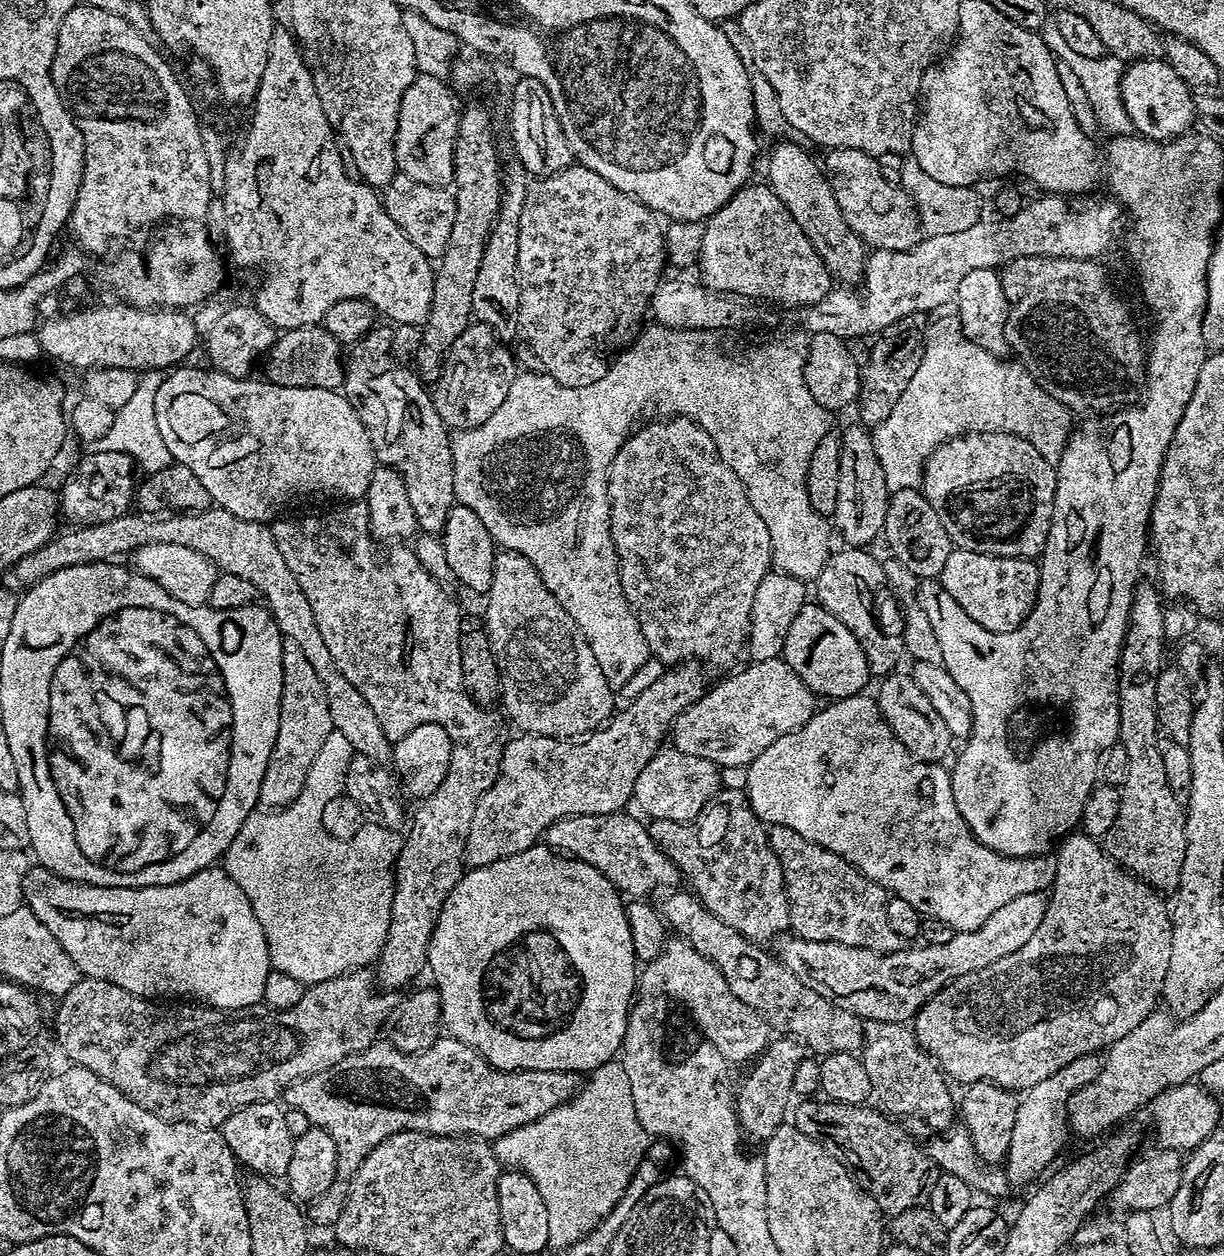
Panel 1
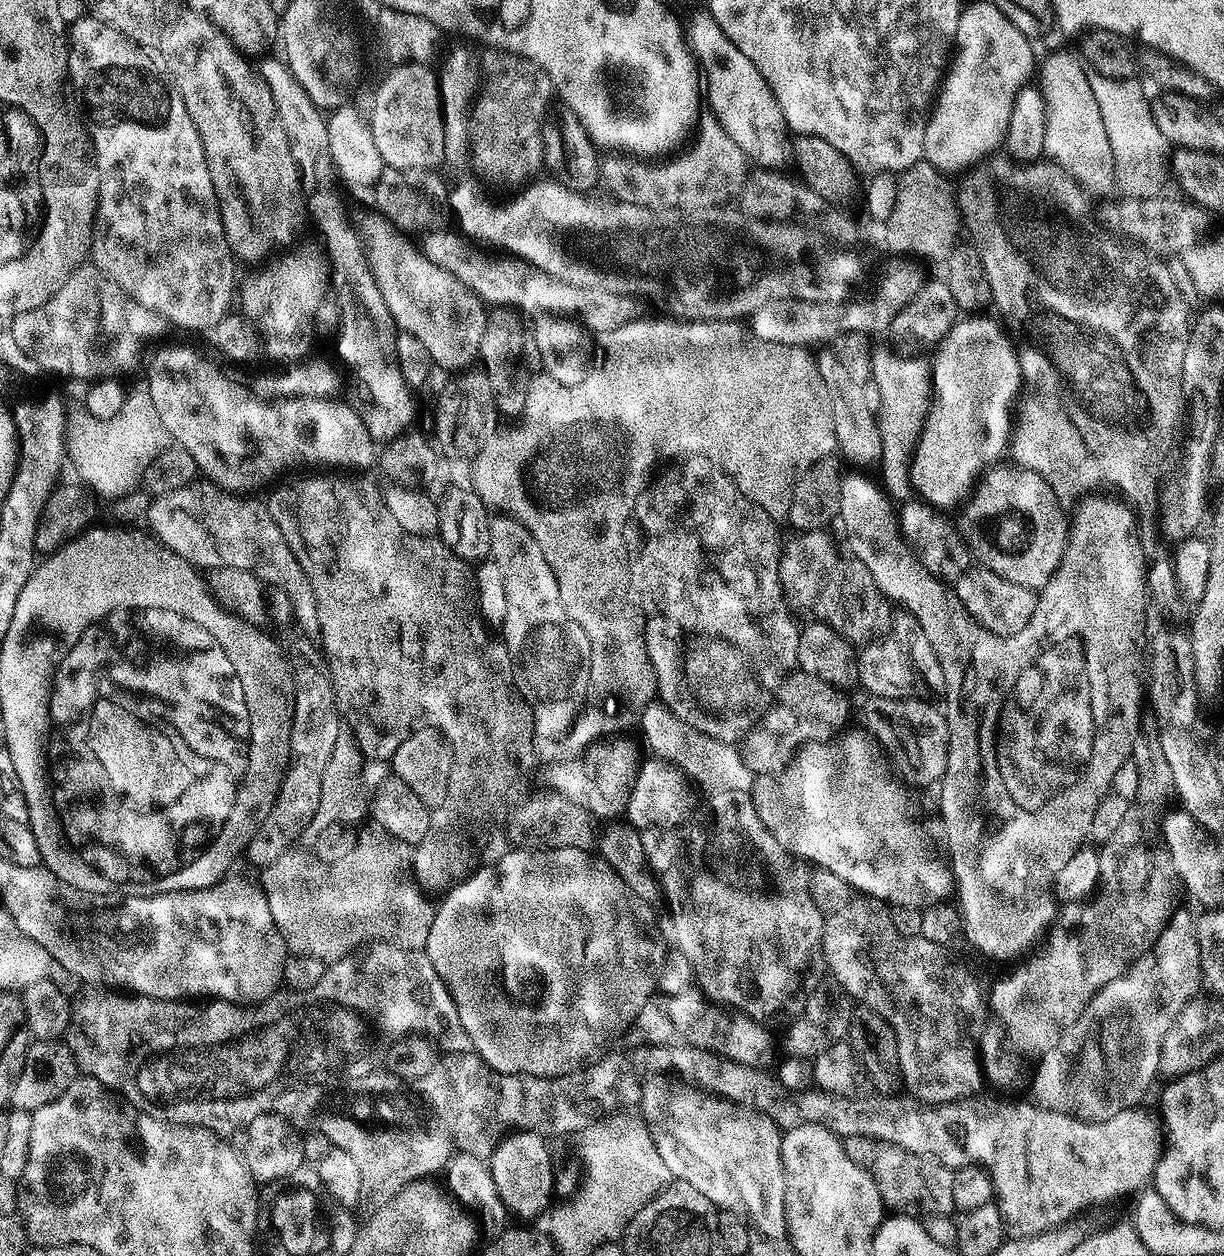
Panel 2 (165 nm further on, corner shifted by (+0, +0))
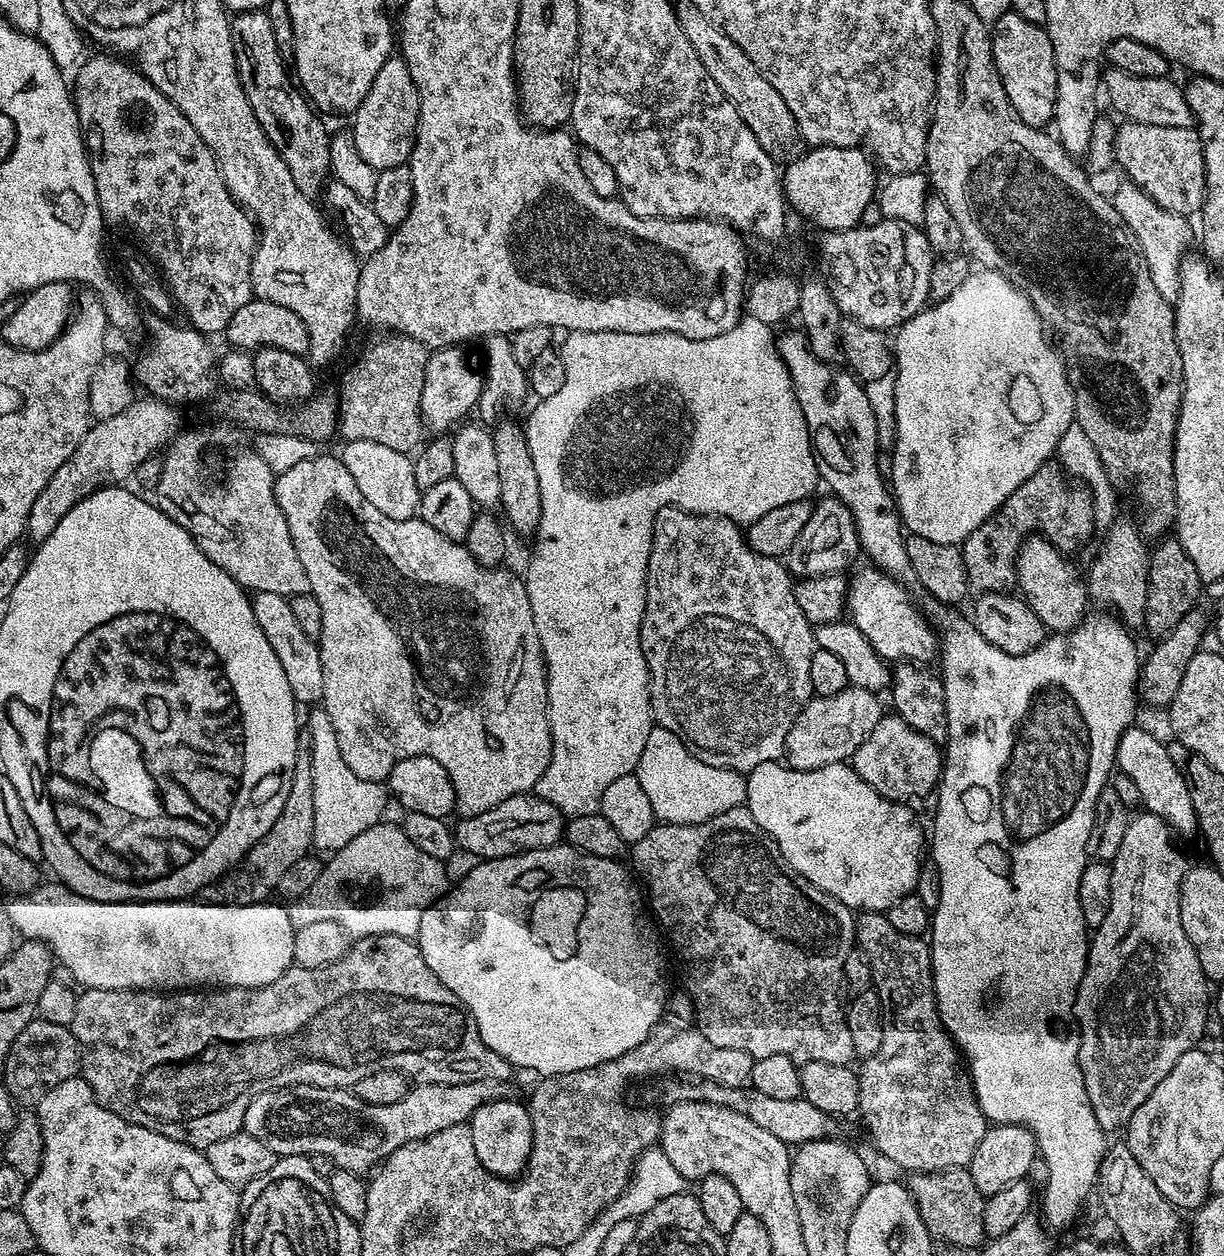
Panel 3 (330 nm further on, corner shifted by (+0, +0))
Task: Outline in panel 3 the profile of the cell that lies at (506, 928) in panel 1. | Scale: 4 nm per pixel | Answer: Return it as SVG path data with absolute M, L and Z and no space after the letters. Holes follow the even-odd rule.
M567 846L539 848L497 860L480 860L472 867L470 874L466 874L466 878L455 881L454 887L422 914L422 926L414 940L426 966L430 966L438 982L442 982L442 986L454 993L467 1008L469 1016L474 1018L478 1026L482 1042L486 1042L486 1046L494 1050L494 1054L506 1058L517 1069L529 1068L545 1077L570 1074L599 1064L620 1062L627 1052L642 1046L642 1042L646 1042L646 1038L653 1035L655 1028L652 1027L663 1021L664 1007L670 995L668 964L664 961L665 945L646 907L641 889L640 892L636 889L637 881L633 873L627 867L624 869L620 863L619 859L607 860L588 856L585 852L578 852Z

